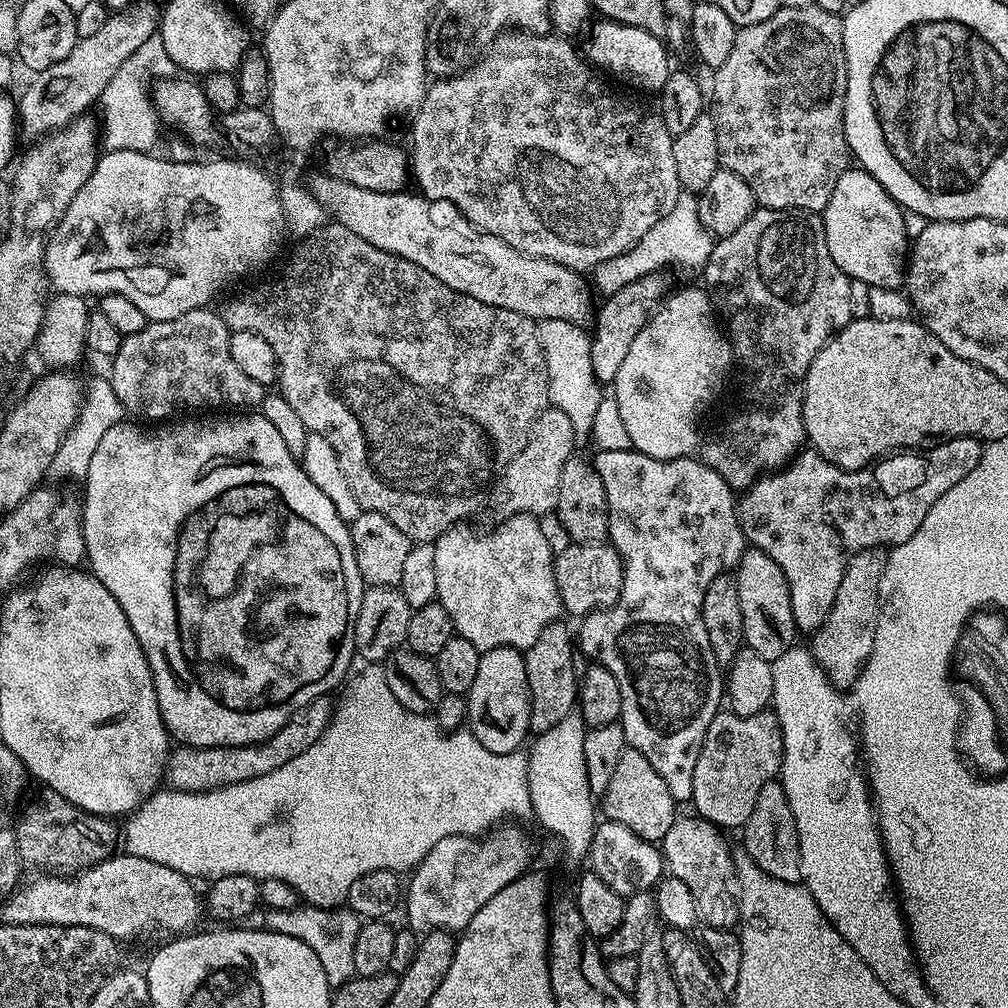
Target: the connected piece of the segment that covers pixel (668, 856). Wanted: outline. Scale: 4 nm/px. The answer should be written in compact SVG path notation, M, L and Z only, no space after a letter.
M681 815L670 826L662 842L662 855L667 871L682 878L696 903L696 914L709 927L732 930L740 919L740 901L736 883L734 855L724 841L725 833L708 820L695 815Z

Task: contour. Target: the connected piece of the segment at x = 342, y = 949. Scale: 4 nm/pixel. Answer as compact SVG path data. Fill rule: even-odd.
M302 904L290 910L267 909L263 914L265 915L263 925L269 931L298 938L314 950L326 972L329 987L340 987L355 975L354 945L362 922L351 909L342 906L316 908L309 904Z

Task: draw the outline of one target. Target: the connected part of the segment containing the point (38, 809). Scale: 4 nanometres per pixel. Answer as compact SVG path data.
M57 792L45 793L40 804L25 810L20 825L14 828L18 854L27 867L29 864L44 874L75 874L101 864L117 851L118 828L109 817L83 812Z

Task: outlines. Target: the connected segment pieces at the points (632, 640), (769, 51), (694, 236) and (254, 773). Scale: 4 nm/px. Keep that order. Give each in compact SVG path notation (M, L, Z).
M631 447L622 450L597 451L594 463L598 478L602 478L602 486L606 486L606 502L608 503L608 540L613 548L620 553L620 559L624 562L624 585L620 596L611 608L598 612L590 612L579 621L580 636L578 632L578 648L586 655L592 656L595 663L604 665L614 679L618 681L618 690L622 690L622 710L620 711L619 724L624 728L624 743L629 748L638 750L658 775L670 794L677 802L691 801L694 790L694 762L698 762L698 750L702 746L702 738L710 726L710 722L716 717L722 708L722 670L714 662L714 654L710 650L710 638L706 638L706 626L702 626L702 598L706 594L706 586L714 582L714 578L725 571L724 568L735 566L740 562L740 555L746 551L744 532L740 529L738 515L738 500L734 495L734 489L710 466L704 464L700 458L685 458L683 460L659 460L650 458L646 454L633 450Z
M815 3L801 8L786 8L781 6L766 22L754 22L754 26L739 29L734 38L734 47L730 50L726 62L711 73L712 96L710 92L710 113L714 126L717 128L718 158L720 166L738 174L746 186L754 194L757 205L761 208L773 208L783 212L795 210L798 212L823 213L830 202L830 194L834 194L834 186L838 178L850 167L850 153L846 134L844 133L844 103L846 102L846 50L844 49L844 21L834 13L828 13L816 7Z
M681 191L678 202L674 202L670 214L654 222L654 226L650 226L650 230L646 230L646 234L642 234L642 238L638 238L638 242L630 246L630 250L626 250L626 254L618 254L618 258L610 258L595 268L595 291L604 292L605 297L613 296L615 292L622 290L622 286L628 286L630 282L651 272L667 269L667 264L677 264L680 268L703 269L704 263L712 253L714 237L702 226L696 202L697 197L693 193Z
M331 695L314 698L302 710L298 710L291 720L278 730L269 740L261 744L247 744L237 748L190 748L180 746L169 755L166 765L166 784L177 792L209 792L215 788L225 788L231 784L244 782L250 778L260 778L262 774L270 774L270 770L278 770L278 766L286 766L290 758L298 758L328 728L334 715L334 700Z

